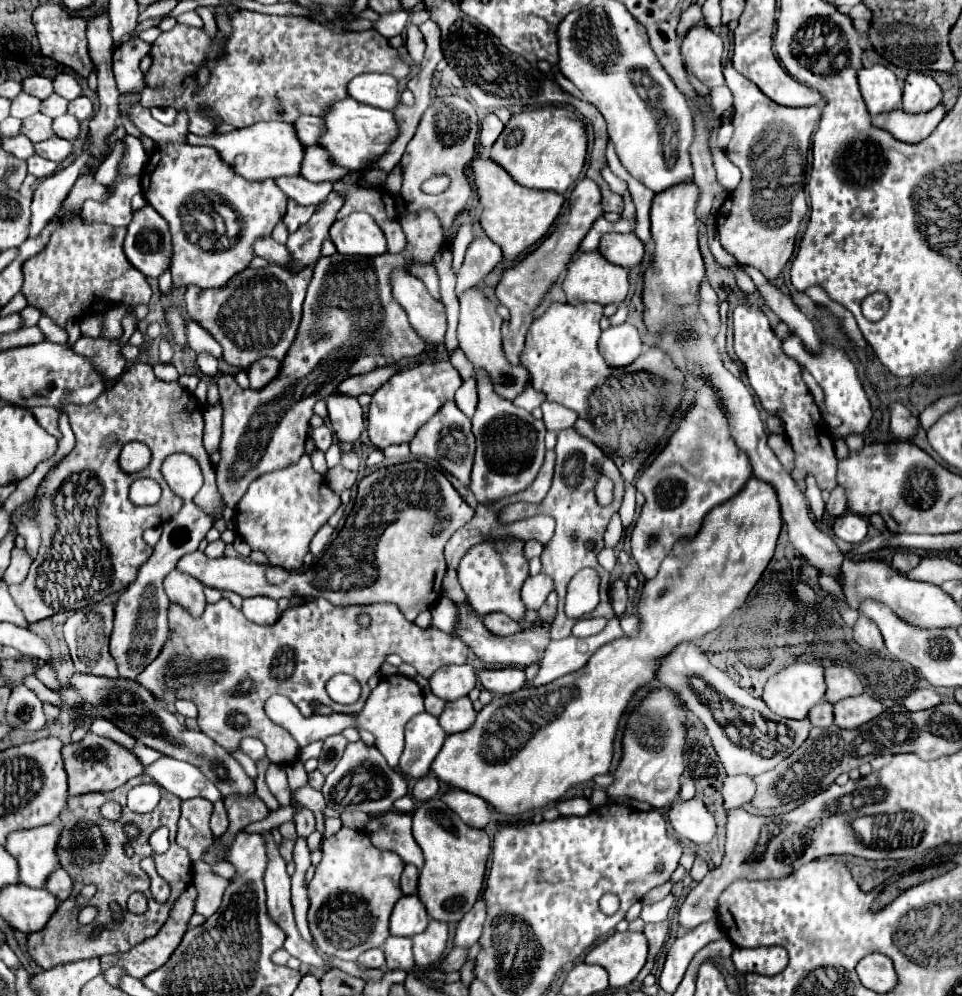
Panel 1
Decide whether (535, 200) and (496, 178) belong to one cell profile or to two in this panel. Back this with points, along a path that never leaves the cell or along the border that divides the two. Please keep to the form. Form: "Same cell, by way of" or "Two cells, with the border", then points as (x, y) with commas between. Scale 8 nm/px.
Same cell, by way of (513, 192)

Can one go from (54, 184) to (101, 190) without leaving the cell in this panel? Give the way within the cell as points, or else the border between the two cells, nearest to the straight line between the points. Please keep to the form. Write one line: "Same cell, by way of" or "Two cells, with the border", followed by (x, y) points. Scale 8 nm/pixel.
Two cells, with the border (60, 212), (63, 201), (71, 192), (77, 179), (84, 172)

